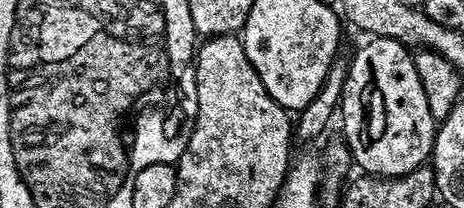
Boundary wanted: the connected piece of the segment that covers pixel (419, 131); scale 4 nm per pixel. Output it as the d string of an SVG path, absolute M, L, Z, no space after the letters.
M375 36L367 41L349 60L348 76L342 89L338 112L338 123L344 126L342 139L348 144L352 160L361 172L382 177L402 176L429 160L438 123L430 113L411 50L394 38Z

